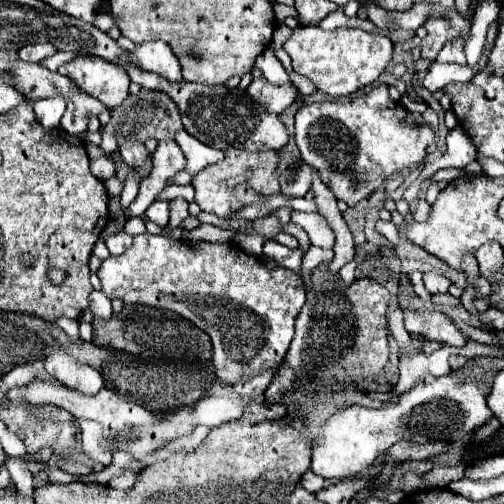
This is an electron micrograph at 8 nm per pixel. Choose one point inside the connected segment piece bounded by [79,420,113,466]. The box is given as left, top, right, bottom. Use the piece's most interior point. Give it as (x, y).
(92, 435)

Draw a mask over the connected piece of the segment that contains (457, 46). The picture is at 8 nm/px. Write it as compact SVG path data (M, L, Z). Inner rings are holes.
M455 38L443 46L439 52L437 60L441 62L455 62L455 64L465 64L465 50L463 50L463 38Z

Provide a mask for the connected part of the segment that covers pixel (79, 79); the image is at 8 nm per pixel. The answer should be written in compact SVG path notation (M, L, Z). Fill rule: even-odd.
M97 56L75 58L63 64L59 74L73 78L83 92L97 98L109 110L115 110L129 94L131 80L127 70Z

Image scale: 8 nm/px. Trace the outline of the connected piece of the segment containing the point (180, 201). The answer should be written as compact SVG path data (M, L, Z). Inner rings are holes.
M175 198L169 204L171 204L171 220L169 220L169 226L179 228L181 222L189 216L189 212L187 212L187 200L185 198Z

